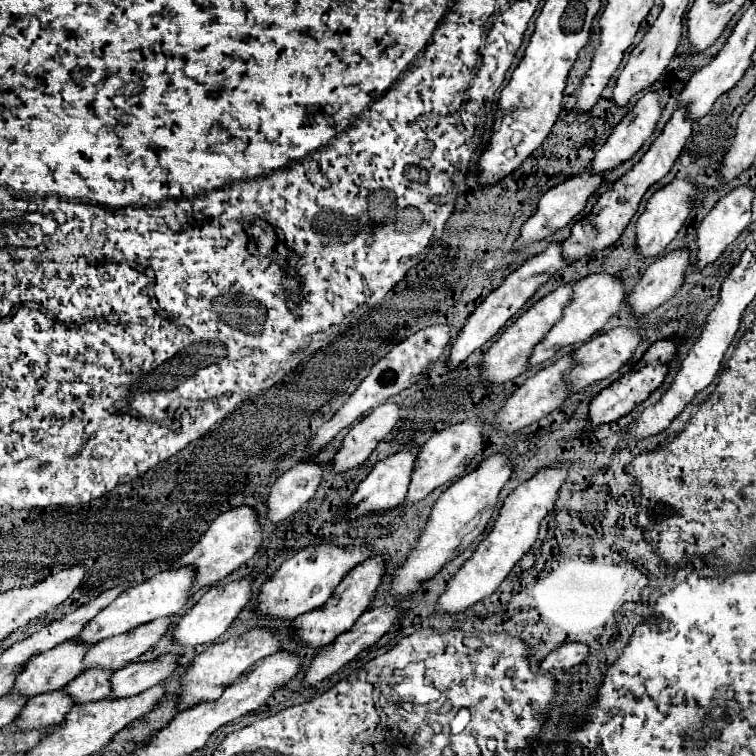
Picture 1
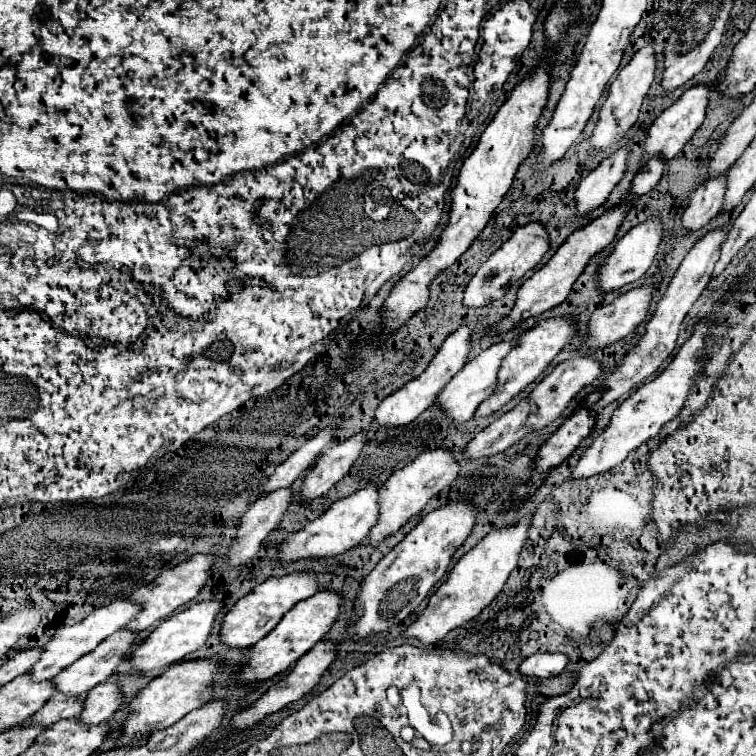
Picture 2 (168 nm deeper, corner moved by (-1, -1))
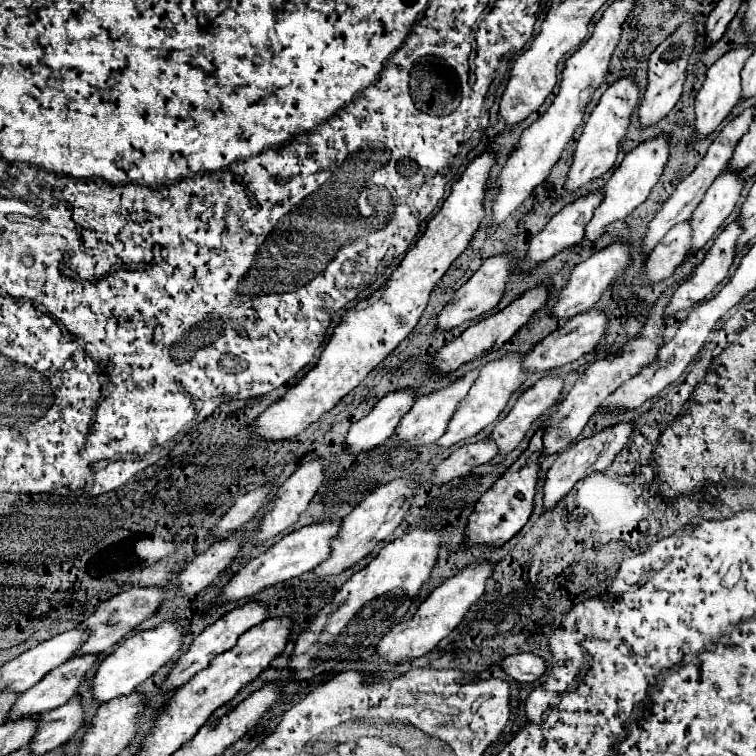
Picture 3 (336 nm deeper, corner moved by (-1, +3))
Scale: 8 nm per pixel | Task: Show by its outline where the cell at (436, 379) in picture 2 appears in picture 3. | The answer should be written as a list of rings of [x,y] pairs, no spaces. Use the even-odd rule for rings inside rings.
[[[410,389],[394,391],[382,397],[364,419],[352,423],[346,437],[348,453],[358,455],[362,451],[372,451],[374,447],[384,443],[394,433],[394,427],[400,423],[402,415],[410,411],[412,405],[414,393]]]

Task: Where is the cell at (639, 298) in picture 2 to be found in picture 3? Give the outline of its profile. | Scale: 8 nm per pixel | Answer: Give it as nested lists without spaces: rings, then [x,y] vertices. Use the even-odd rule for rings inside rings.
[[[588,311],[588,313],[580,313],[572,319],[568,319],[560,329],[556,329],[554,333],[550,333],[548,337],[544,337],[542,341],[538,341],[530,351],[528,355],[524,357],[524,363],[522,363],[522,369],[526,373],[540,373],[540,371],[550,371],[550,369],[556,369],[556,367],[562,367],[566,363],[572,363],[576,361],[578,357],[594,351],[596,343],[600,339],[604,339],[604,329],[608,327],[608,319],[606,315],[602,315],[600,311]]]

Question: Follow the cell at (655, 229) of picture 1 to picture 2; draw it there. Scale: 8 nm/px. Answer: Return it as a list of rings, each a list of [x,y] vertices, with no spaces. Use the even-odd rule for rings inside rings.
[[[656,215],[648,217],[648,221],[632,227],[620,241],[614,243],[614,249],[612,249],[610,257],[600,267],[600,287],[602,287],[602,291],[604,293],[614,291],[614,289],[620,289],[620,287],[624,287],[624,285],[628,285],[632,281],[638,281],[648,271],[648,267],[652,265],[662,239],[664,239],[662,219],[656,217]]]

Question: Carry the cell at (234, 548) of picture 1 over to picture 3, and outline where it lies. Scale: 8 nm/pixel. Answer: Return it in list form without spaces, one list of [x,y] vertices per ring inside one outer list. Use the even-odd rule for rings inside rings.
[[[130,589],[130,591],[124,591],[124,593],[114,595],[112,599],[104,601],[88,619],[84,619],[80,623],[82,627],[86,627],[86,631],[90,631],[90,639],[86,639],[86,643],[82,643],[82,647],[74,655],[76,657],[86,655],[86,653],[100,655],[102,651],[110,651],[138,623],[142,623],[144,619],[148,619],[150,615],[154,615],[164,597],[166,597],[164,589]]]

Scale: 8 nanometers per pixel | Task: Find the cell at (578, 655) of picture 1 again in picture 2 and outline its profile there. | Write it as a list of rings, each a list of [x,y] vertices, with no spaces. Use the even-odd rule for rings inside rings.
[[[542,653],[542,655],[532,655],[528,659],[524,659],[524,663],[520,663],[520,673],[528,675],[528,677],[556,677],[564,671],[564,667],[568,665],[568,655],[564,653]]]

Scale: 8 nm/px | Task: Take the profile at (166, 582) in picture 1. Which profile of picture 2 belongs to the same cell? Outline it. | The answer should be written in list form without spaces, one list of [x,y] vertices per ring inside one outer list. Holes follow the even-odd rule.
[[[122,597],[122,599],[116,599],[112,601],[110,605],[104,605],[104,607],[98,607],[96,611],[92,611],[86,619],[82,619],[80,623],[72,625],[72,627],[62,627],[54,633],[54,637],[44,645],[44,651],[42,651],[42,657],[40,661],[32,667],[32,679],[34,681],[44,681],[44,679],[52,679],[56,677],[64,667],[68,667],[70,663],[74,663],[76,659],[80,659],[82,655],[90,653],[96,649],[96,645],[100,641],[104,641],[106,637],[110,637],[114,631],[120,631],[124,629],[136,615],[138,611],[142,609],[140,603],[134,603],[130,601],[128,597]]]

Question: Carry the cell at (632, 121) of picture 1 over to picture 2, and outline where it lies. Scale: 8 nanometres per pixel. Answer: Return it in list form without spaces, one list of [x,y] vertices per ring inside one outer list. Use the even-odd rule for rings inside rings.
[[[622,147],[614,151],[610,157],[606,157],[596,169],[592,169],[576,189],[576,203],[578,203],[578,213],[584,215],[598,205],[606,201],[610,191],[616,187],[616,183],[622,179],[626,171],[626,159],[628,159],[630,149]]]

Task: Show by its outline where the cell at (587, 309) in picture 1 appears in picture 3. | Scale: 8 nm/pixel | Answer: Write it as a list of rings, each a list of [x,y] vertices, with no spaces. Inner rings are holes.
[[[516,353],[516,355],[506,355],[502,359],[496,359],[488,365],[484,365],[480,369],[478,379],[474,381],[474,387],[470,387],[466,399],[462,399],[458,411],[454,411],[446,433],[442,435],[442,439],[436,441],[438,447],[452,447],[464,439],[470,439],[474,435],[478,435],[484,427],[488,427],[490,423],[494,423],[498,419],[498,415],[502,413],[502,409],[506,407],[510,395],[522,385],[522,381],[526,379],[526,375],[522,373],[522,359],[524,355]]]

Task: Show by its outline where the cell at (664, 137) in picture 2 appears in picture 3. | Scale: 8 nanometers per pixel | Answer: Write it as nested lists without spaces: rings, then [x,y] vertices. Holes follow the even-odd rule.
[[[662,135],[662,137],[656,137],[652,141],[646,141],[642,145],[638,145],[634,151],[630,151],[622,165],[614,171],[614,175],[608,179],[608,183],[604,185],[604,197],[602,197],[602,203],[594,209],[594,217],[590,219],[590,223],[586,225],[586,231],[584,231],[584,239],[594,243],[598,241],[606,229],[628,217],[640,203],[646,201],[646,197],[650,195],[650,189],[656,185],[656,181],[660,179],[662,171],[664,171],[664,165],[668,161],[668,137]]]

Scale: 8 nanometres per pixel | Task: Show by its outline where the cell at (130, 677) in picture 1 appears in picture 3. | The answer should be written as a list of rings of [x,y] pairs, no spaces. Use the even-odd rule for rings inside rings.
[[[70,699],[66,705],[46,711],[36,717],[36,735],[28,743],[28,751],[34,755],[44,755],[66,743],[84,721],[80,699]]]

